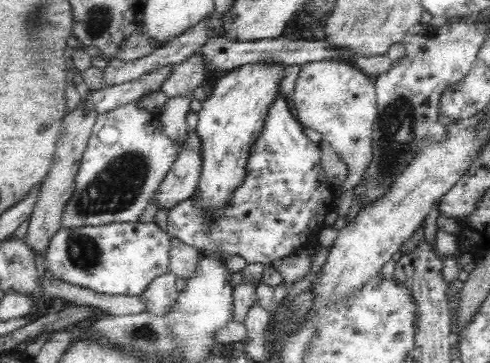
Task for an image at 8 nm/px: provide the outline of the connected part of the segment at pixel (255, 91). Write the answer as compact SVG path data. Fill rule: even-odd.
M249 63L249 65L243 65L243 67L233 68L231 71L227 71L223 77L217 79L217 83L215 83L211 89L211 95L202 101L202 109L198 112L199 122L196 130L197 135L201 136L201 175L199 175L200 181L198 182L198 189L194 197L194 203L197 204L197 209L202 215L218 218L220 209L223 208L225 204L228 204L229 195L231 195L235 189L239 189L241 181L245 179L244 165L247 161L249 150L252 147L253 141L255 141L257 136L261 133L274 101L277 101L277 97L280 96L280 88L285 77L285 71L286 65L282 65L282 63Z

